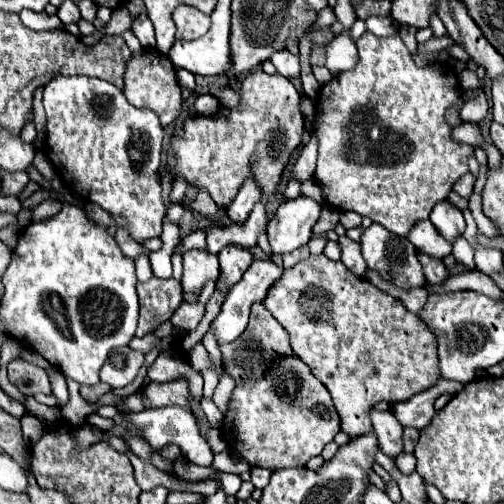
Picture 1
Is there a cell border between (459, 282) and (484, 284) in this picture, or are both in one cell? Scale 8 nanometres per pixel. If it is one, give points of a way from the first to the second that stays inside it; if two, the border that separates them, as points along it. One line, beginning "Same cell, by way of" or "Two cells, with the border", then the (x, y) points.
Same cell, by way of (472, 280)

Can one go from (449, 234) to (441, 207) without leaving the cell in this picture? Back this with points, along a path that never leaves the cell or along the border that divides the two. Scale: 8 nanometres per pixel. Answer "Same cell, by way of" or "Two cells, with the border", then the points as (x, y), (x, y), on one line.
Same cell, by way of (445, 221)

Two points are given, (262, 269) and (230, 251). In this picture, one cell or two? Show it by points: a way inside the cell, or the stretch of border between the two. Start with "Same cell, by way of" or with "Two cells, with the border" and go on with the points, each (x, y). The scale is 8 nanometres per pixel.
Two cells, with the border (226, 290), (231, 289), (231, 287), (240, 282), (253, 261)

